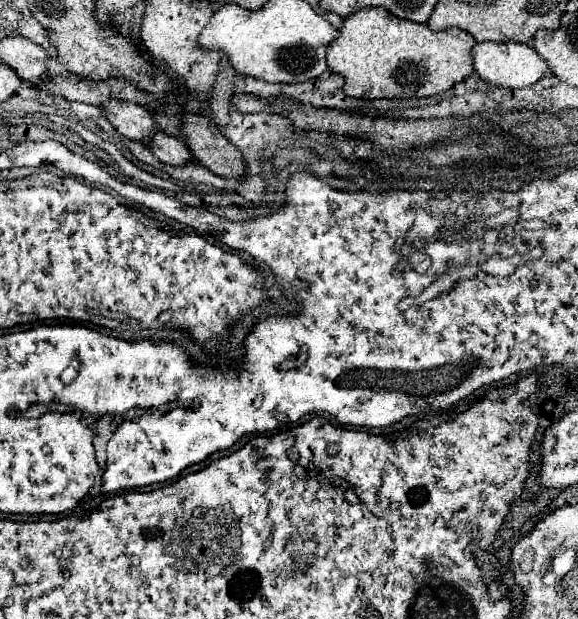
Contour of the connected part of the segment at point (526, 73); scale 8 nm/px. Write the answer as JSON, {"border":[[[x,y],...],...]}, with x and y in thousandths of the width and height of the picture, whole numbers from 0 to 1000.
{"border":[[[829,68],[825,78],[818,78],[818,107],[822,116],[846,136],[870,139],[870,142],[908,142],[926,136],[939,120],[946,116],[946,100],[915,74],[915,71],[894,71],[894,68]]]}

